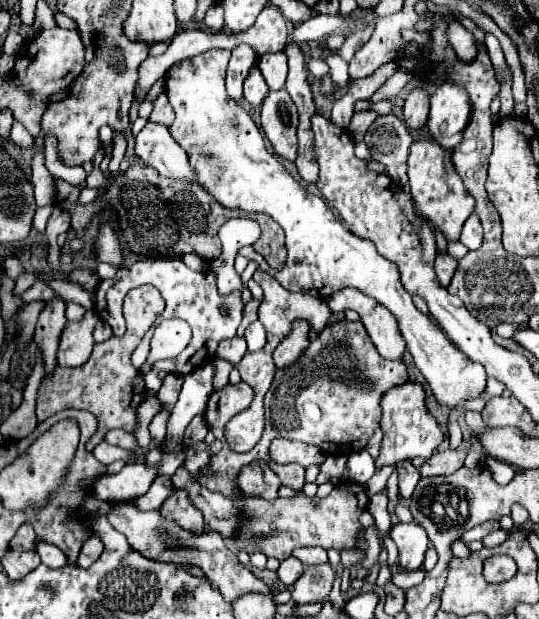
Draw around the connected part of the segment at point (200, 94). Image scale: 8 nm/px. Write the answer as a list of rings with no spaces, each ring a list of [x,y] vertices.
[[[210,49],[196,57],[176,61],[166,73],[164,87],[174,107],[176,119],[168,127],[178,145],[188,153],[188,163],[196,171],[196,183],[204,187],[216,203],[249,213],[266,213],[284,229],[288,261],[282,269],[266,265],[262,255],[252,247],[243,247],[238,254],[256,261],[262,271],[268,271],[284,289],[314,293],[318,299],[328,299],[344,287],[354,287],[364,295],[384,305],[398,323],[400,335],[406,341],[416,367],[426,377],[436,403],[454,409],[464,401],[486,397],[486,371],[480,363],[470,361],[444,333],[420,313],[410,293],[400,283],[400,273],[394,263],[380,257],[374,243],[352,235],[342,227],[322,197],[308,193],[284,165],[266,149],[264,137],[254,125],[244,107],[228,99],[224,75],[230,59],[226,49]]]

